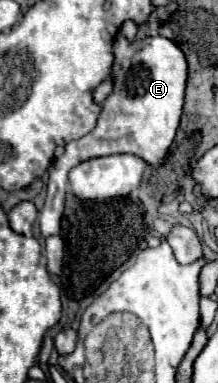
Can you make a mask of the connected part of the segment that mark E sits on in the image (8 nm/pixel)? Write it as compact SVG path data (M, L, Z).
M117 32L113 42L113 56L113 92L101 104L101 114L95 128L83 138L69 142L65 146L65 154L53 160L49 168L47 200L39 212L41 234L45 238L59 234L65 200L63 190L67 186L67 174L75 164L111 154L135 154L147 164L159 164L165 158L179 128L187 82L187 60L183 52L163 36L149 36L143 40L135 38L129 42L121 32Z

